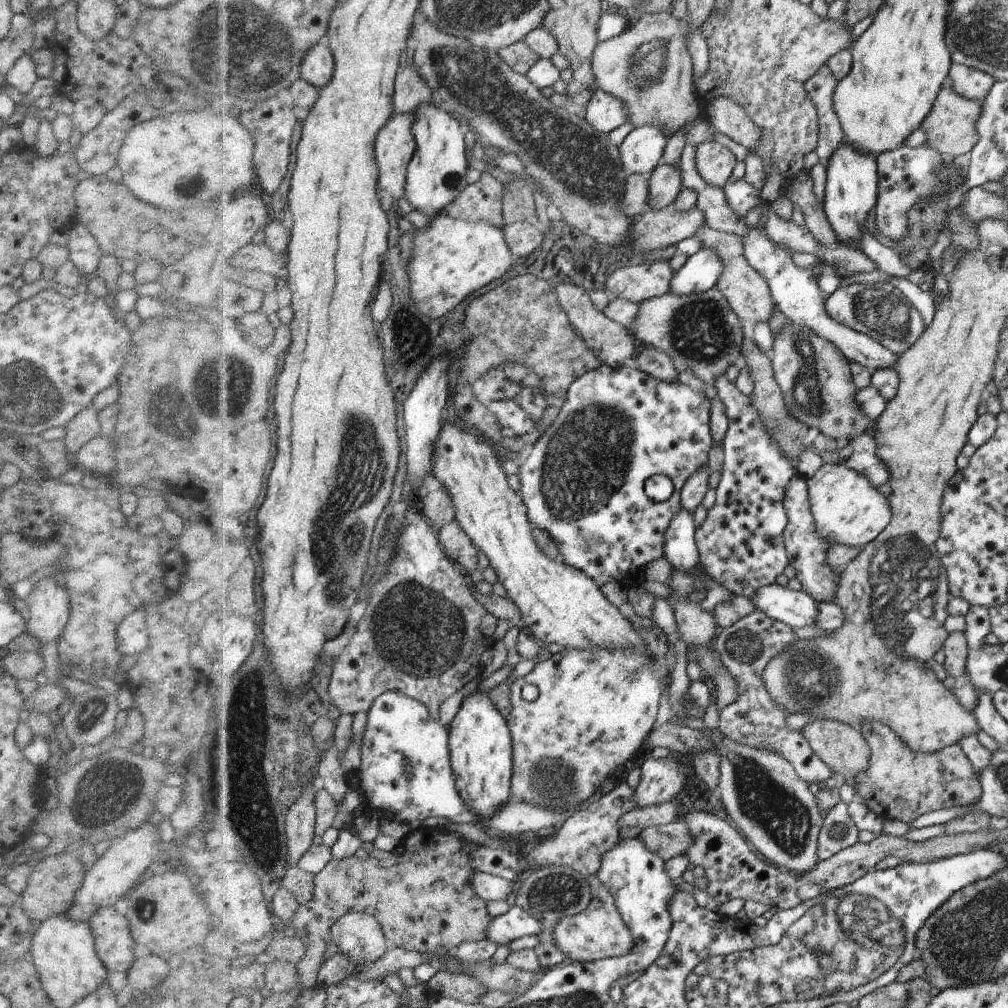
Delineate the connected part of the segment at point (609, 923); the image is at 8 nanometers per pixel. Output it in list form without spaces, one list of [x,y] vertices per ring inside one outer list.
[[[596,874],[586,877],[584,881],[590,885],[592,894],[588,908],[553,922],[554,928],[549,930],[553,944],[556,944],[558,950],[566,956],[567,962],[572,963],[592,962],[628,954],[634,948],[634,937],[630,934],[630,927],[626,926],[621,917],[613,895],[600,882]]]

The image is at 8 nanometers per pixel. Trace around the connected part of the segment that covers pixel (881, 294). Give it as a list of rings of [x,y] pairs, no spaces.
[[[890,283],[850,284],[837,288],[825,302],[830,318],[871,336],[876,342],[888,348],[896,355],[908,352],[910,346],[918,340],[924,330],[922,314],[902,294],[900,289]]]

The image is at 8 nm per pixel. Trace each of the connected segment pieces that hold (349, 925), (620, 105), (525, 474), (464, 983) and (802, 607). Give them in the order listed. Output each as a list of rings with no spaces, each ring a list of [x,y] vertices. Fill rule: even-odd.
[[[350,911],[331,928],[332,940],[339,951],[350,956],[358,968],[382,960],[392,948],[377,916]]]
[[[601,89],[593,94],[593,98],[588,102],[585,110],[585,120],[606,135],[629,120],[626,104]]]
[[[601,365],[594,371],[586,372],[577,380],[574,380],[567,389],[564,405],[561,407],[560,413],[552,425],[542,434],[538,441],[534,444],[534,450],[530,452],[530,456],[524,460],[520,466],[518,475],[520,476],[520,491],[522,499],[525,500],[526,507],[529,508],[529,518],[535,527],[548,532],[551,538],[557,544],[560,552],[560,559],[564,560],[567,565],[576,567],[580,571],[584,571],[593,582],[598,586],[602,586],[610,580],[618,581],[622,576],[628,574],[628,570],[638,571],[638,568],[645,568],[650,560],[657,560],[664,557],[664,534],[668,529],[672,518],[682,509],[681,508],[681,489],[684,487],[685,481],[694,472],[700,468],[706,467],[706,452],[712,447],[712,438],[710,436],[710,428],[712,424],[708,424],[706,412],[708,416],[712,416],[712,402],[704,396],[695,394],[691,388],[681,384],[680,382],[668,383],[660,379],[653,378],[644,371],[639,369],[628,368],[622,366],[614,369],[607,365]],[[655,475],[663,475],[670,478],[673,483],[674,493],[668,500],[663,502],[655,502],[648,499],[644,493],[646,480]]]
[[[442,970],[428,982],[428,989],[433,995],[451,997],[466,1005],[480,1005],[480,997],[490,991],[480,980],[465,973]]]
[[[777,583],[772,586],[760,586],[750,600],[756,606],[756,610],[792,628],[812,626],[818,616],[817,601],[810,598],[809,594],[789,586],[782,587]]]

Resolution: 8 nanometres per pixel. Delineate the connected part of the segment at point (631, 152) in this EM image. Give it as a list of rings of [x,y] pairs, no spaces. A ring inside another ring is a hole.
[[[636,127],[619,148],[624,172],[628,175],[651,173],[661,164],[667,145],[667,134],[662,127]]]

